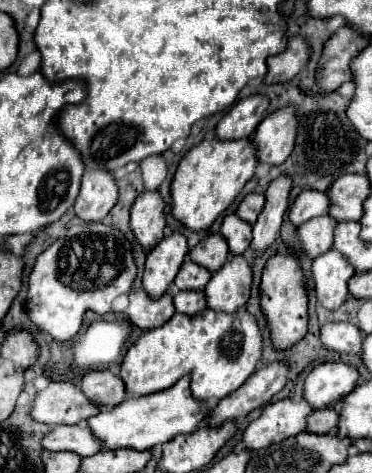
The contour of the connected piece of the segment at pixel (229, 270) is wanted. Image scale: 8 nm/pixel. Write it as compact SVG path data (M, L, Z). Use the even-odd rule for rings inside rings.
M234 255L230 261L224 263L222 271L216 271L206 283L206 301L208 307L218 311L234 313L236 309L244 307L250 297L252 287L252 269L244 255Z

